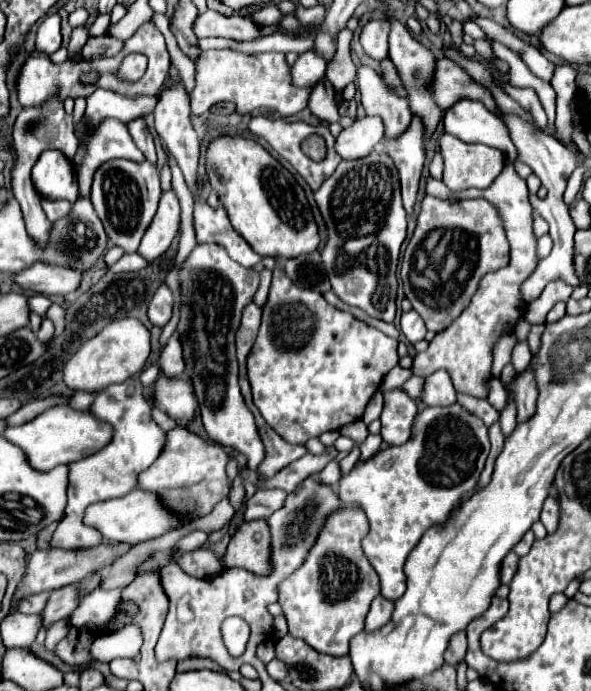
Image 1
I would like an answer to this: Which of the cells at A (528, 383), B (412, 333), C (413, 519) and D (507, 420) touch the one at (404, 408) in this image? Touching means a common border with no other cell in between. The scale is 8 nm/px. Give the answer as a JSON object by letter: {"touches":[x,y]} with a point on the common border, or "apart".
{"A":"apart","B":"apart","C":{"touches":[410,434]},"D":"apart"}

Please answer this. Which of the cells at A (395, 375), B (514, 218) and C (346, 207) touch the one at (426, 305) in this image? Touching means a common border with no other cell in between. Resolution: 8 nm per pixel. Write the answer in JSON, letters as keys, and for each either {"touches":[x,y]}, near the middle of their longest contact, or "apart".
{"A":"apart","B":{"touches":[489,271]},"C":{"touches":[398,270]}}

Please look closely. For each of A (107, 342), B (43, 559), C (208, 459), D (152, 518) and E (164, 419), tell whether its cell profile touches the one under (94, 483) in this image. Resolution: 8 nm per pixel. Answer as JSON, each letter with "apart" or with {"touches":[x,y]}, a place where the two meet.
{"A":{"touches":[118,382]},"B":{"touches":[75,547]},"C":{"touches":[152,462]},"D":{"touches":[101,501]},"E":{"touches":[156,422]}}

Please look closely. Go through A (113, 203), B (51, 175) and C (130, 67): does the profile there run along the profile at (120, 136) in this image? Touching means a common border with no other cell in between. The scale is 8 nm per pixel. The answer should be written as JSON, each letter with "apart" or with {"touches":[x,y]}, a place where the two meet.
{"A":{"touches":[108,161]},"B":{"touches":[77,183]},"C":"apart"}

